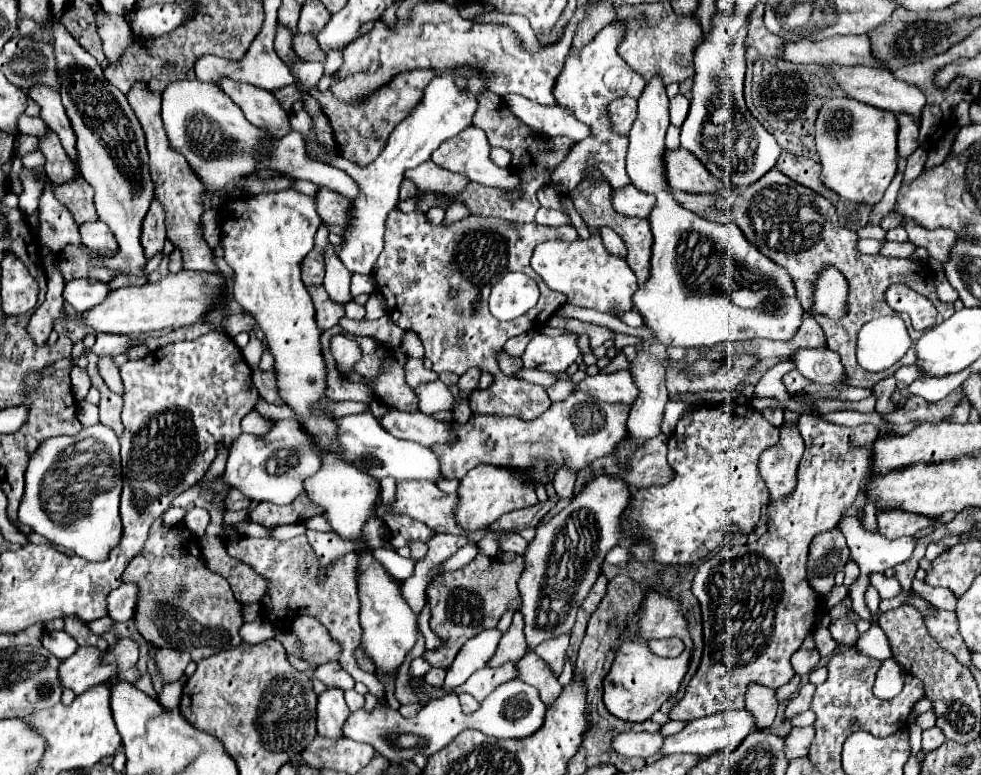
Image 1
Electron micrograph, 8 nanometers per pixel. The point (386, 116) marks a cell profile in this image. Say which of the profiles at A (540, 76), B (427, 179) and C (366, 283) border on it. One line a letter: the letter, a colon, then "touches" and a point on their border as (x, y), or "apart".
A: touches (381, 87)
B: apart
C: apart

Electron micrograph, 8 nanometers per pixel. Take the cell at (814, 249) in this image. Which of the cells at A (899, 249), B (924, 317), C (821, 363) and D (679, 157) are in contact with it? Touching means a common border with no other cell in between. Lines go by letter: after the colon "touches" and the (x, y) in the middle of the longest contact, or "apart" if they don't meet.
A: touches (892, 256)
B: touches (917, 292)
C: touches (839, 360)
D: touches (694, 193)

